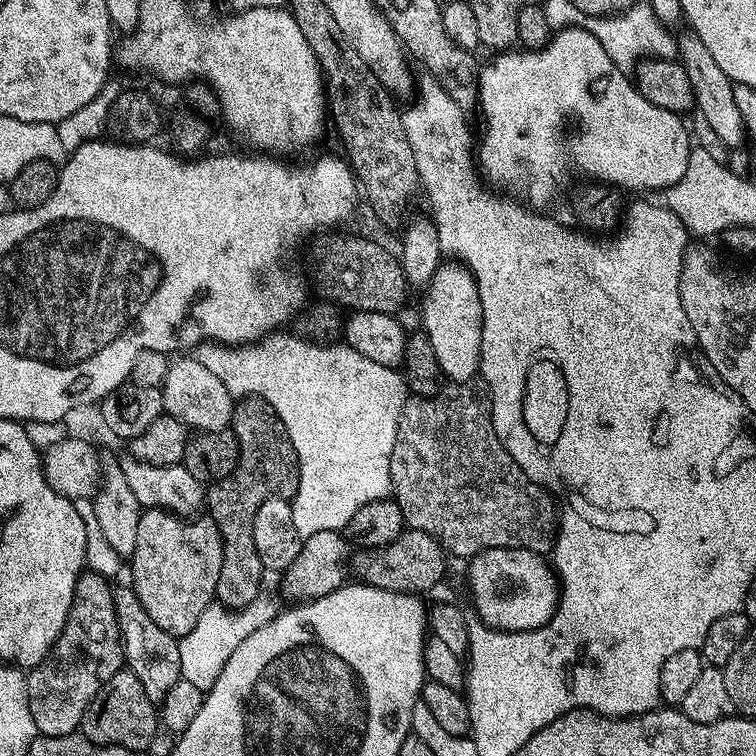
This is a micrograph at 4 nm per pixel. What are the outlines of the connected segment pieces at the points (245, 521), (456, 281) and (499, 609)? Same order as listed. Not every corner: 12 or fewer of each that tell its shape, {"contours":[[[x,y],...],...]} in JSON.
{"contours":[[[248,398],[230,431],[240,457],[206,492],[222,534],[216,600],[244,608],[260,592],[254,514],[296,495],[284,423]],[[441,263],[422,330],[445,381],[480,371],[482,302],[472,273]],[[541,553],[471,557],[475,615],[501,632],[541,628],[560,603]]]}

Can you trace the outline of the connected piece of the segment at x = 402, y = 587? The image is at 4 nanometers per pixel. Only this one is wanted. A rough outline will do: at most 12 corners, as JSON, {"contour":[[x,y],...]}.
{"contour":[[408,528],[350,560],[355,579],[425,594],[444,576],[444,547]]}

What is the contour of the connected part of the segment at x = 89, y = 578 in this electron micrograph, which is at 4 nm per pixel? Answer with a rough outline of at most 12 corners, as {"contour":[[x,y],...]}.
{"contour":[[80,575],[27,673],[39,735],[73,735],[125,667],[111,583]]}

